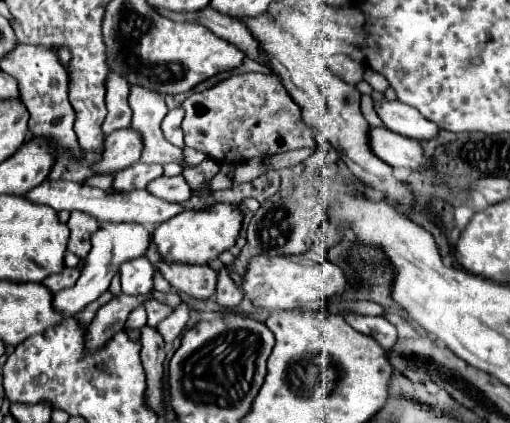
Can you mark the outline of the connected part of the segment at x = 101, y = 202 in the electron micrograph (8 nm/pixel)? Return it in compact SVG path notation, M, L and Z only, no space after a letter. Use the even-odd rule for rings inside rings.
M46 179L38 187L30 189L24 197L32 203L48 205L54 211L62 211L62 209L84 211L84 213L96 217L100 223L104 223L104 221L136 221L136 223L142 223L142 225L150 225L150 223L160 225L160 223L172 219L174 215L180 215L182 211L186 211L184 205L162 201L162 199L150 195L150 191L146 191L146 189L138 189L138 191L108 189L108 191L104 191L104 189L98 189L98 187L90 187L90 185L84 185L84 183L74 183L74 181L66 181L66 179L60 179L60 181Z

